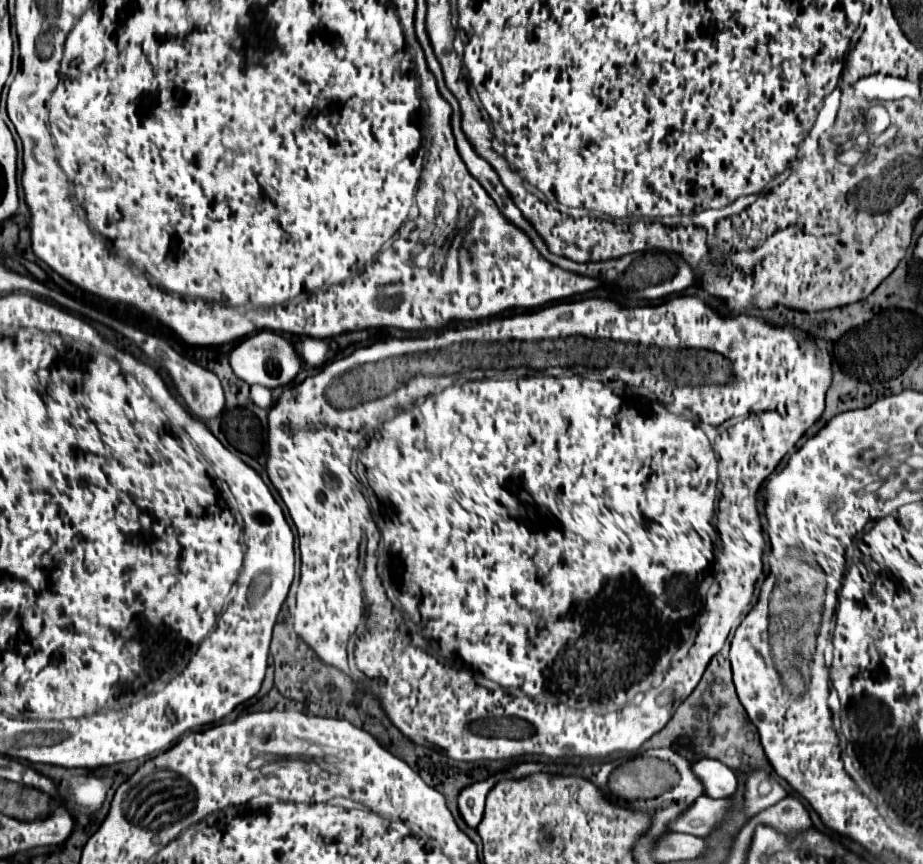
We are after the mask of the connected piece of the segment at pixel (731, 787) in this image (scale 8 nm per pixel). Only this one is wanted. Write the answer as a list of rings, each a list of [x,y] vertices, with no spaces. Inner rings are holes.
[[[702,758],[702,760],[694,762],[692,770],[702,780],[706,796],[710,796],[710,798],[728,798],[738,788],[736,774],[720,760]]]

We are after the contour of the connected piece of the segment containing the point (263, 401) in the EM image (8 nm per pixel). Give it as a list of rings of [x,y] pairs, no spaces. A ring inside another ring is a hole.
[[[252,386],[250,396],[252,396],[252,400],[254,400],[260,408],[266,408],[266,410],[268,410],[268,408],[272,406],[272,394],[270,394],[270,390],[264,388],[264,386]]]

